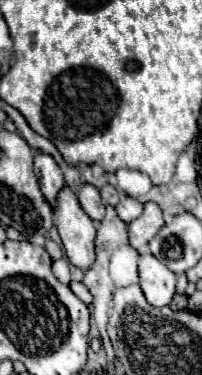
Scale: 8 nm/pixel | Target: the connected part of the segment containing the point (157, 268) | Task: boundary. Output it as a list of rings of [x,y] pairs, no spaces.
[[[153,254],[139,256],[139,276],[141,276],[141,290],[147,302],[155,308],[169,306],[175,296],[175,282],[177,276],[165,268]]]

